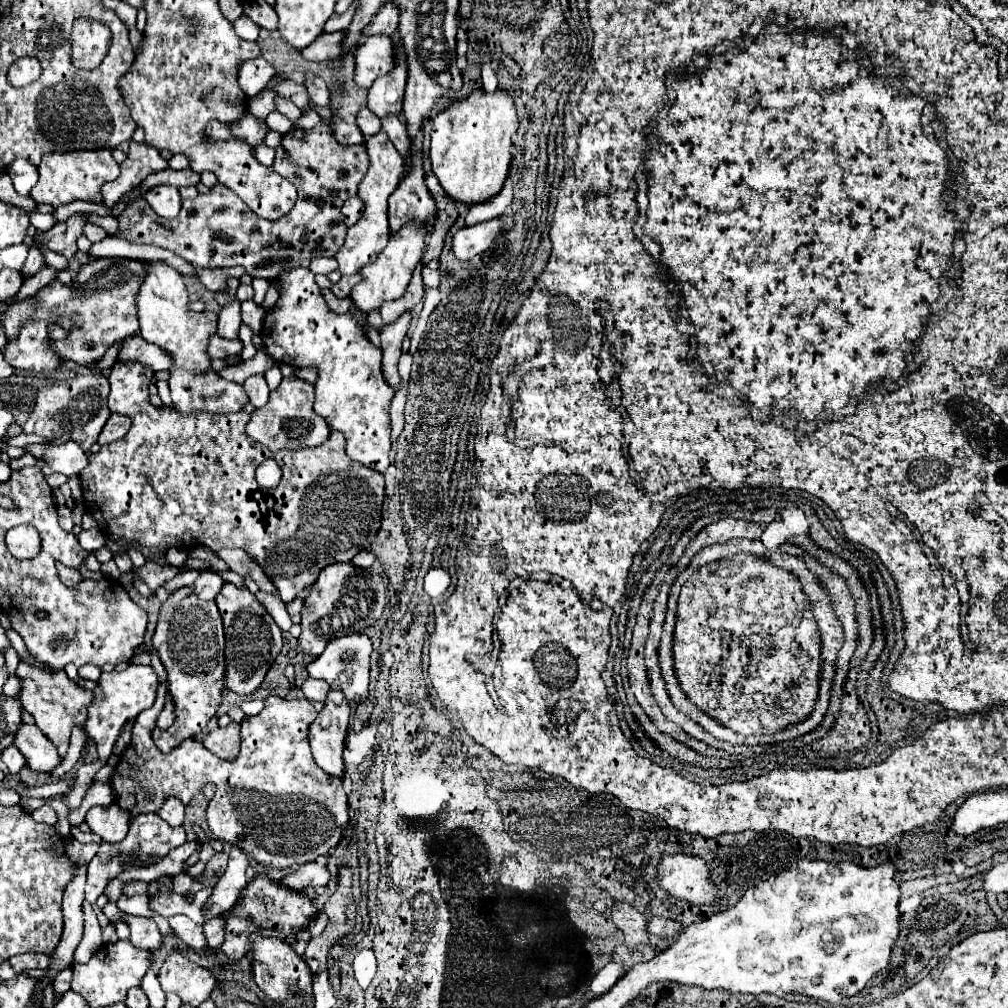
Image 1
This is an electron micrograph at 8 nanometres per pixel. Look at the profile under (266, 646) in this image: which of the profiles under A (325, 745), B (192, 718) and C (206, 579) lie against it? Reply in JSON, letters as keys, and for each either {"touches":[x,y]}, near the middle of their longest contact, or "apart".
{"A":"apart","B":{"touches":[225,641]},"C":{"touches":[220,590]}}

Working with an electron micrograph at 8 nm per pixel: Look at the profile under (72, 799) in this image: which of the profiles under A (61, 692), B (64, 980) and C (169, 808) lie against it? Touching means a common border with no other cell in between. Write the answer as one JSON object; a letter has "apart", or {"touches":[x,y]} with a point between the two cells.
{"A":{"touches":[88,709]},"B":"apart","C":"apart"}

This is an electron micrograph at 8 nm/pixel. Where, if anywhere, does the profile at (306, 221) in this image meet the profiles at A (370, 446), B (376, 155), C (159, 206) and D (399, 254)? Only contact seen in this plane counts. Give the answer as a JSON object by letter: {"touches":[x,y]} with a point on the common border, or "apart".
{"A":{"touches":[292,270]},"B":{"touches":[368,167]},"C":{"touches":[159,214]},"D":"apart"}

